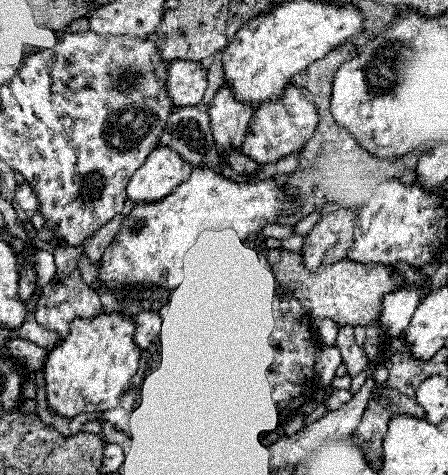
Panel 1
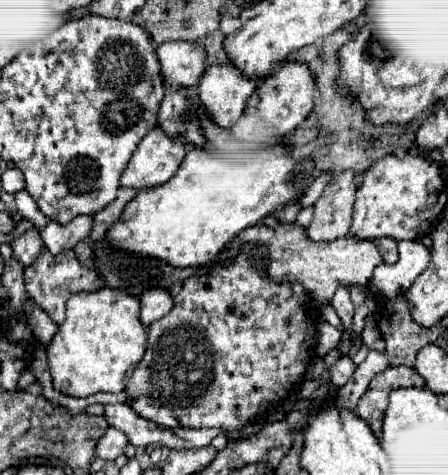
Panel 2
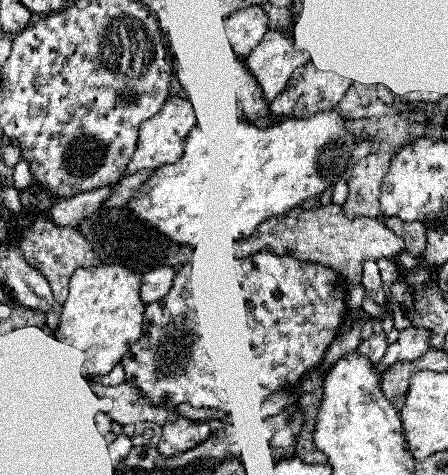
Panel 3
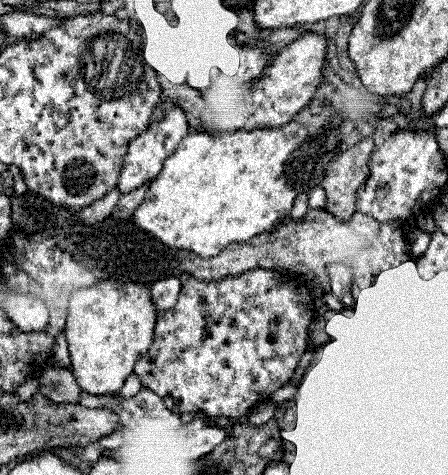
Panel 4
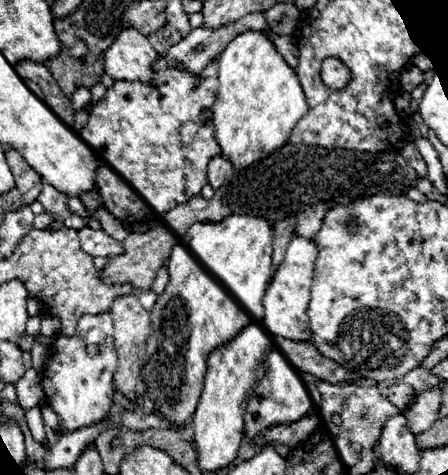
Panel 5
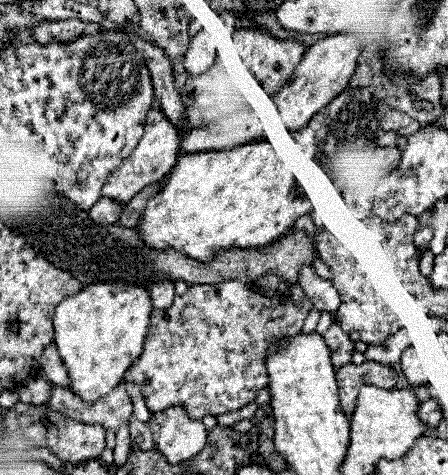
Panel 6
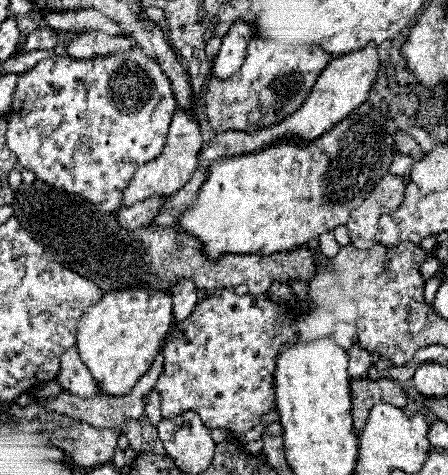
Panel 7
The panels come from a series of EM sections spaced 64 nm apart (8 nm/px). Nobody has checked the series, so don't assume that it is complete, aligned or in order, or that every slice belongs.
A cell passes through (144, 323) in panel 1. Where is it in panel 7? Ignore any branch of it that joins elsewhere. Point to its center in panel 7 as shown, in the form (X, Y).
(185, 294)

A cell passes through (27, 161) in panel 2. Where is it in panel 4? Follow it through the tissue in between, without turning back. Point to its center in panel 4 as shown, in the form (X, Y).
(63, 108)

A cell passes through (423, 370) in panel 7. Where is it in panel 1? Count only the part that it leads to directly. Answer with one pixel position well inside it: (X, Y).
(442, 400)

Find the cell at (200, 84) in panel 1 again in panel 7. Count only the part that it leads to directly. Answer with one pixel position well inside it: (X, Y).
(232, 56)

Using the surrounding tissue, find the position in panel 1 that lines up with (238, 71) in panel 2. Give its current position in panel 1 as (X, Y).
(241, 86)

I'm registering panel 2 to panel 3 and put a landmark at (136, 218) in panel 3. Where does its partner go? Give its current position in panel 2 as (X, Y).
(131, 238)

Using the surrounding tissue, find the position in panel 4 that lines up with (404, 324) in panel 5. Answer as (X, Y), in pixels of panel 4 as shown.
(78, 66)

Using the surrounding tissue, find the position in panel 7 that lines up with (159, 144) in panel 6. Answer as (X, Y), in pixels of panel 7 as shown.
(187, 148)

